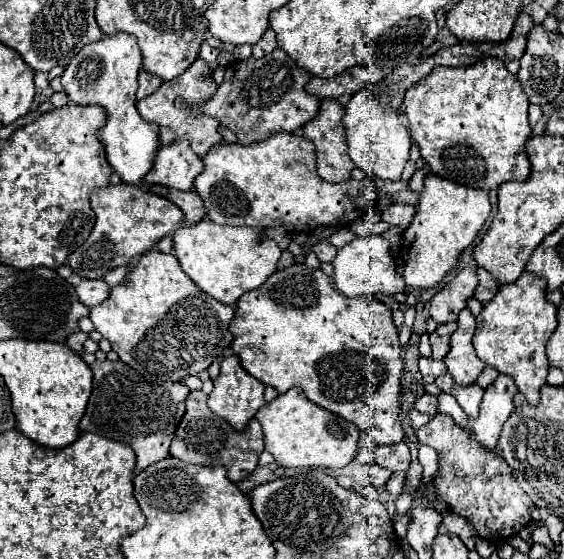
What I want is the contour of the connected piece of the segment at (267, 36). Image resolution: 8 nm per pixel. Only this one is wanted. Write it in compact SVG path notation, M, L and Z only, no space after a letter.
M269 27L265 33L263 33L263 37L253 45L253 55L259 59L259 57L263 57L263 55L267 55L267 53L271 53L273 49L277 47L277 41L275 41L275 33L273 33L273 29Z

